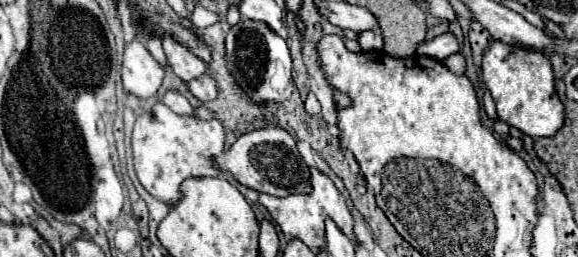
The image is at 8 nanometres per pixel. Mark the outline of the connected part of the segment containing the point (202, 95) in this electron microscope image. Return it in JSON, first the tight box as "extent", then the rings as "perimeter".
{"extent":[188,75,218,101],"perimeter":[[[202,75],[202,77],[196,77],[194,81],[188,83],[190,91],[202,101],[212,101],[218,97],[218,87],[216,87],[216,79],[212,75]]]}

